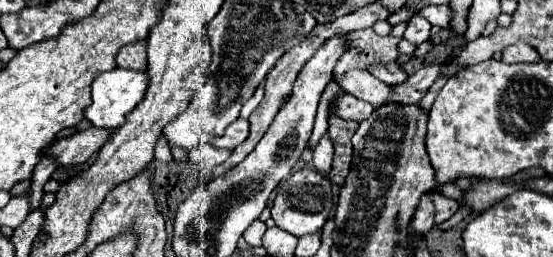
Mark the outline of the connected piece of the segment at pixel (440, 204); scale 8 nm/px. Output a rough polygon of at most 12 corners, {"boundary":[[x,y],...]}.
{"boundary":[[432,193],[436,225],[448,221],[460,209],[458,201]]}

